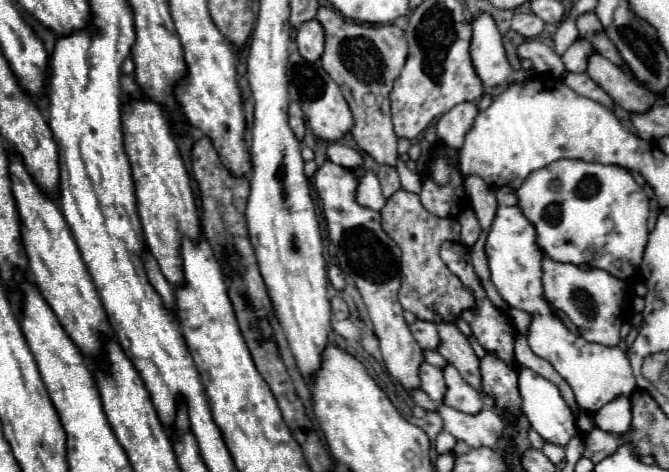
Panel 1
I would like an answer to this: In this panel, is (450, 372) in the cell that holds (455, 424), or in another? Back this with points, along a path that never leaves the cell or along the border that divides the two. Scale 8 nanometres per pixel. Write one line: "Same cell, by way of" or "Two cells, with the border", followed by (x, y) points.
Two cells, with the border (442, 403), (457, 411), (469, 413), (469, 415), (480, 413), (484, 407)

